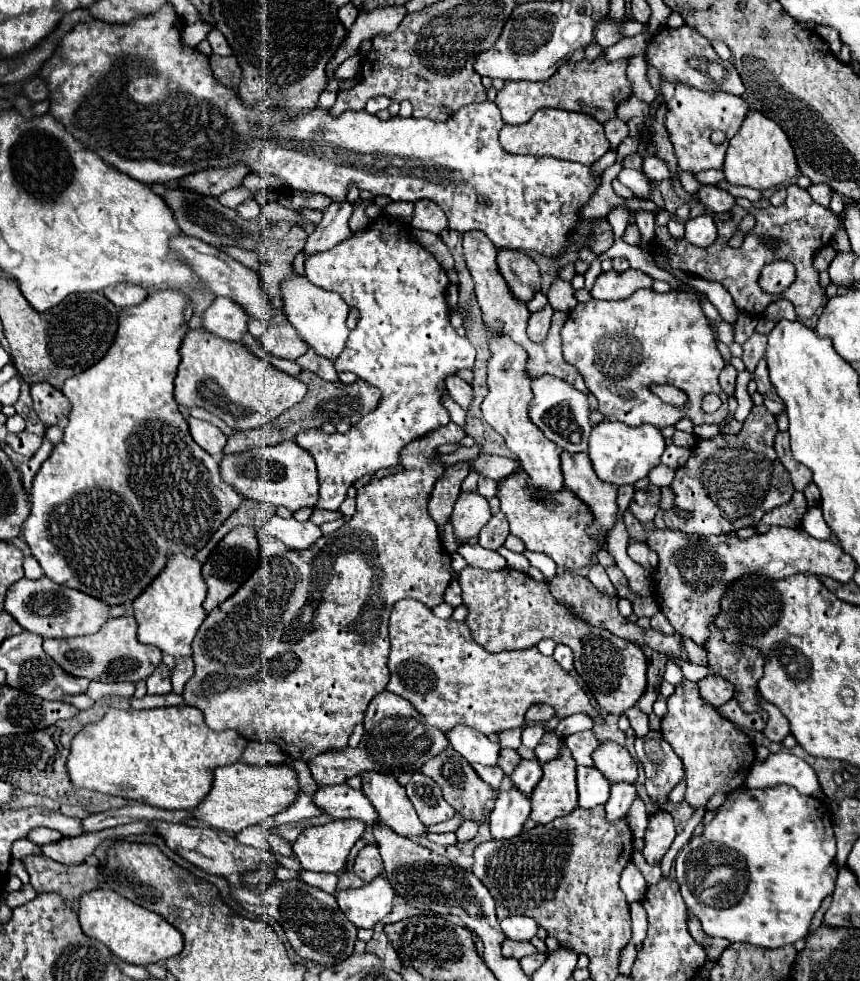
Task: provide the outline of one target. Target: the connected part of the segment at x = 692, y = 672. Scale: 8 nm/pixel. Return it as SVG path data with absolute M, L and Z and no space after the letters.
M670 657L670 661L674 661L674 663L682 669L682 673L684 673L684 677L686 677L688 681L700 681L702 677L706 677L706 675L710 673L708 667L696 665L696 663L692 663L692 661L684 661L684 659L680 659L680 657Z

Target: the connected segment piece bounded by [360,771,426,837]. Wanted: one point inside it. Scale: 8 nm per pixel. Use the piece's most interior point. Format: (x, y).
(389, 798)

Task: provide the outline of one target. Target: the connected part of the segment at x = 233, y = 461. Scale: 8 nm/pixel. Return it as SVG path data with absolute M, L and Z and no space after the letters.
M282 441L274 447L262 447L254 451L224 455L220 463L220 473L226 483L230 483L240 495L246 495L250 499L272 503L272 505L284 505L288 511L298 509L314 509L320 495L320 483L318 483L318 471L314 457L302 449L294 441Z

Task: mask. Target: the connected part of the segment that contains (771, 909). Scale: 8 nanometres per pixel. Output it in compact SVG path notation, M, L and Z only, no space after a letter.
M778 787L778 789L738 789L728 795L726 803L720 807L716 817L706 825L704 833L698 837L692 837L686 847L680 849L676 861L674 861L674 871L676 871L676 881L680 883L680 893L684 897L684 903L692 915L696 915L702 923L702 929L710 937L724 937L728 941L742 941L750 943L756 947L770 947L778 949L784 945L792 945L796 941L806 941L810 935L810 921L814 913L818 911L822 899L834 891L836 883L836 865L834 865L834 855L836 855L836 841L834 841L834 831L832 831L832 819L826 809L826 805L810 795L802 795L796 789Z

